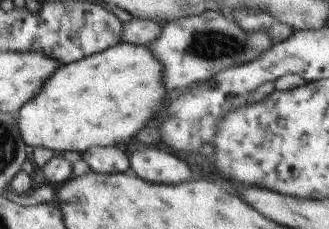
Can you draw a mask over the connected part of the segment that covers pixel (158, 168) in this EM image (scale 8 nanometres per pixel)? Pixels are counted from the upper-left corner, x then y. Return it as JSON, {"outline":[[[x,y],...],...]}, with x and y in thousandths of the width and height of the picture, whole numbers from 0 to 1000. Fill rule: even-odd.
{"outline":[[[486,642],[413,651],[395,677],[395,721],[419,773],[462,799],[547,799],[584,782],[571,721]]]}

